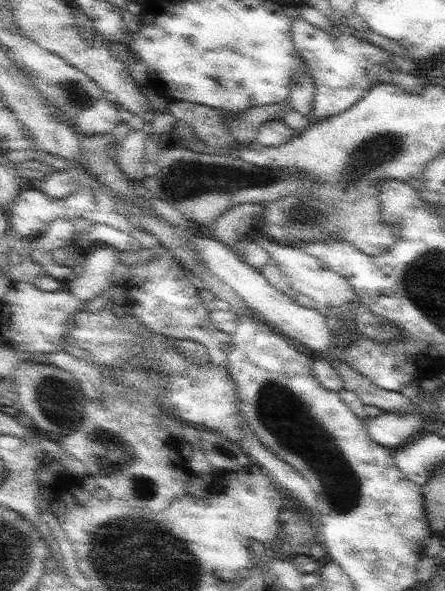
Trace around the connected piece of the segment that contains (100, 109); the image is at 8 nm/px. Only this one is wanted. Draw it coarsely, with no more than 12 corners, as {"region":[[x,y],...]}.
{"region":[[103,96],[79,113],[75,131],[110,133],[120,106]]}

